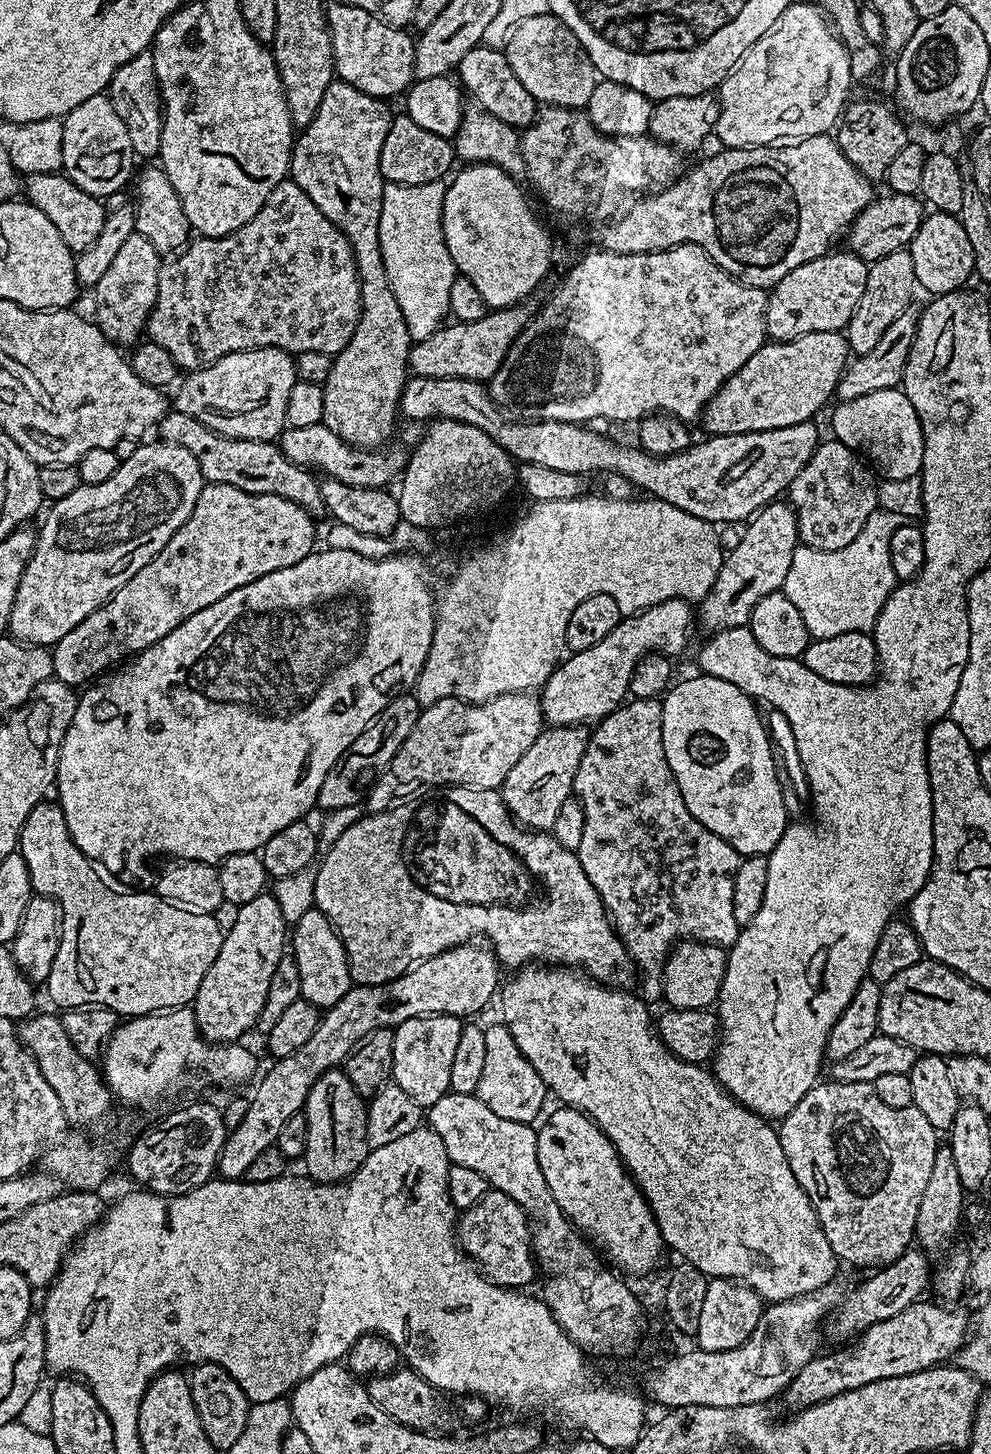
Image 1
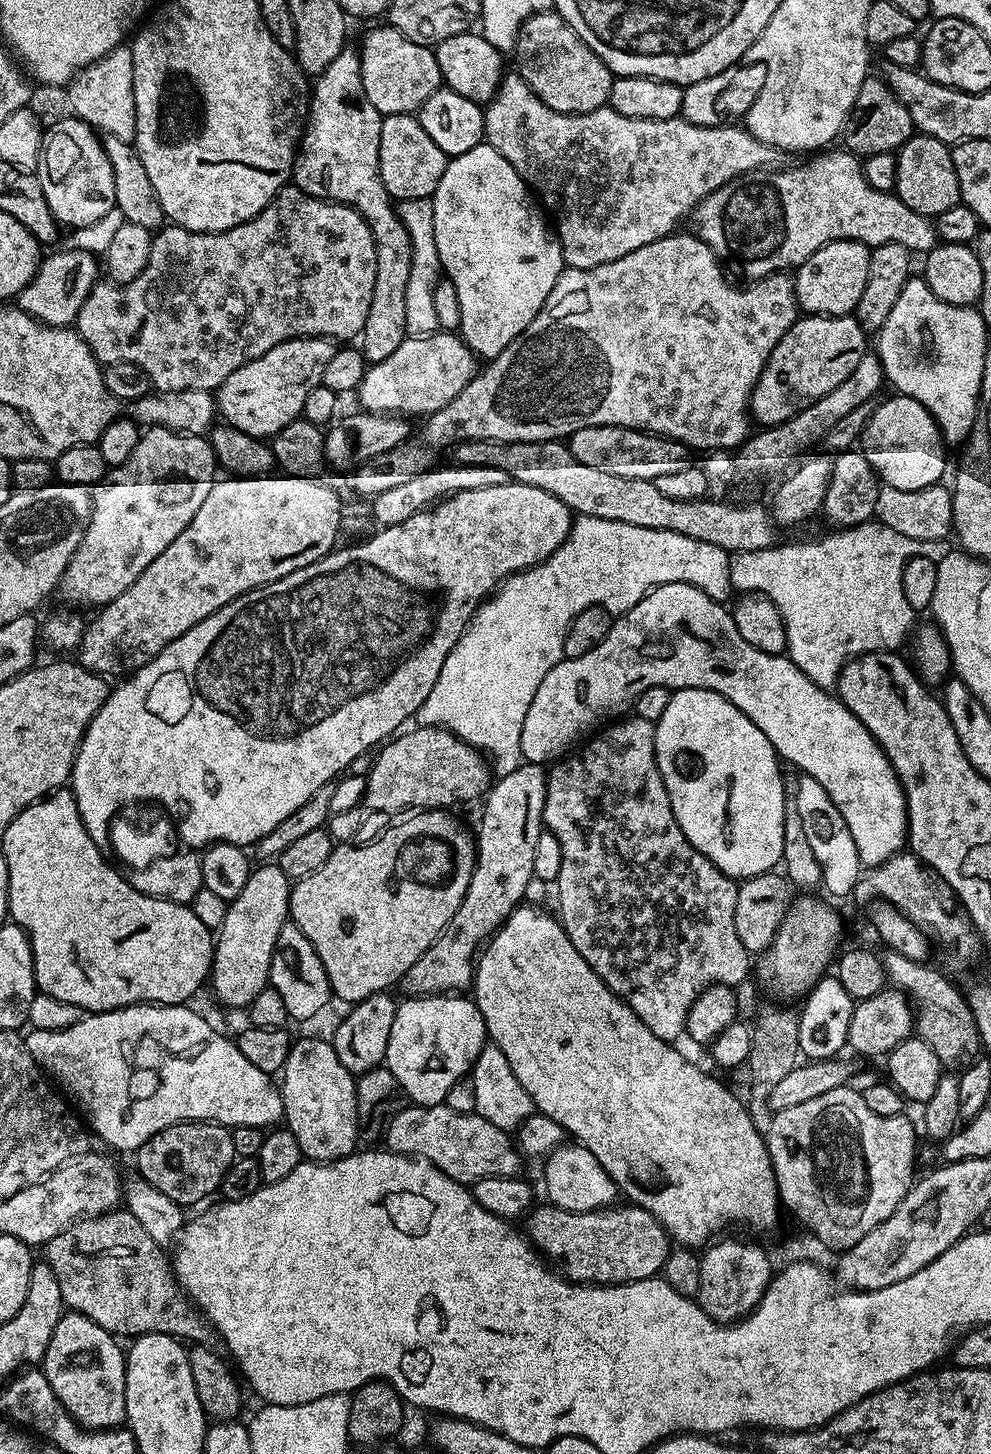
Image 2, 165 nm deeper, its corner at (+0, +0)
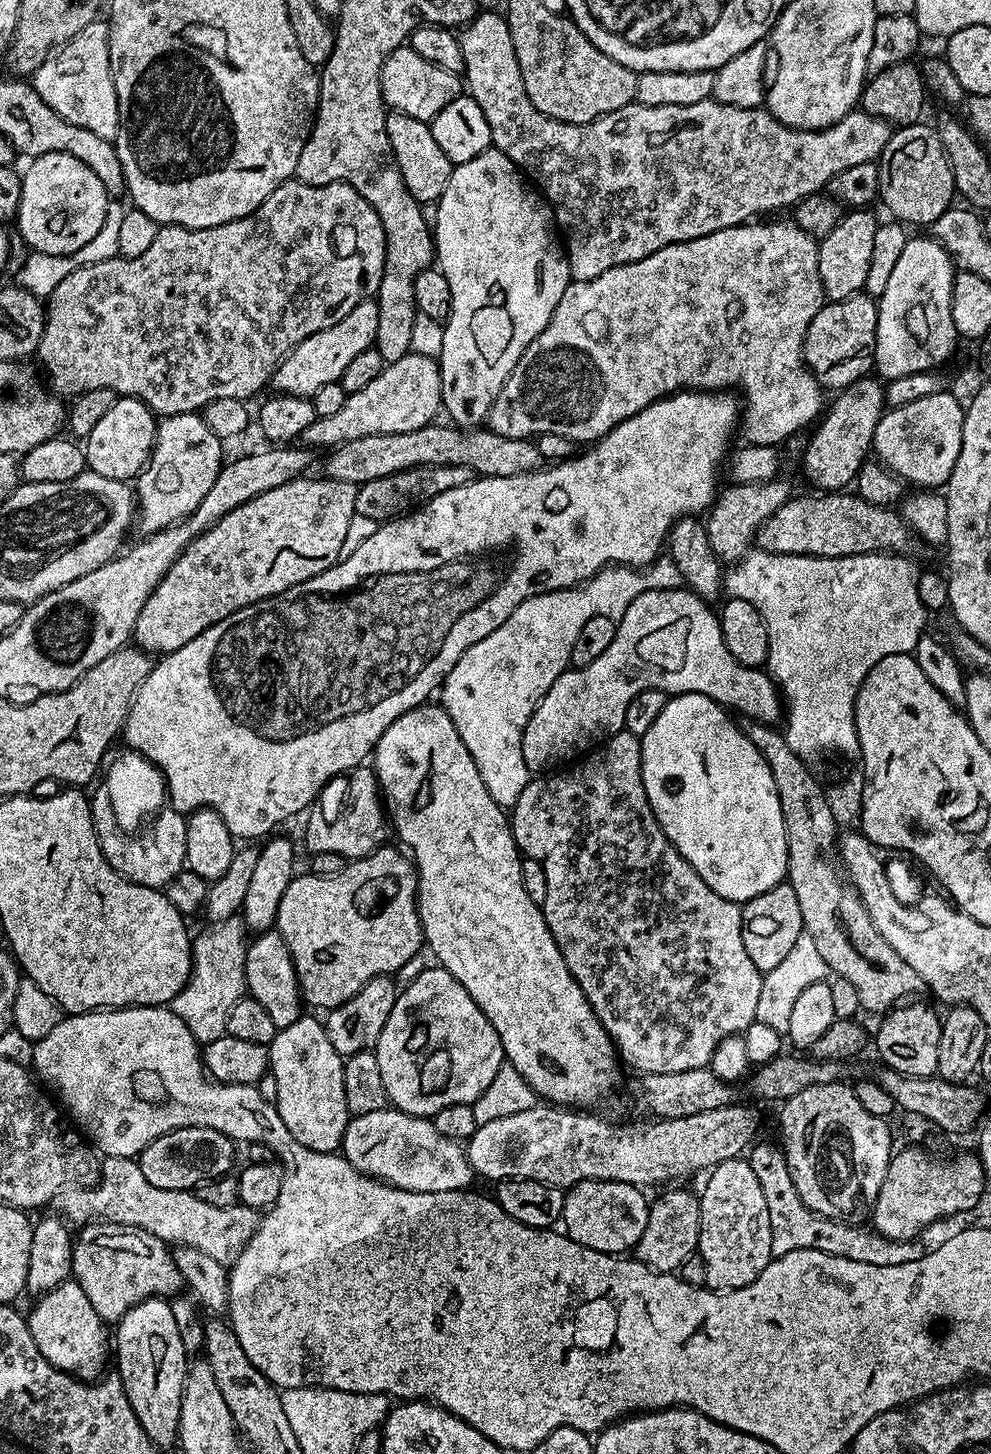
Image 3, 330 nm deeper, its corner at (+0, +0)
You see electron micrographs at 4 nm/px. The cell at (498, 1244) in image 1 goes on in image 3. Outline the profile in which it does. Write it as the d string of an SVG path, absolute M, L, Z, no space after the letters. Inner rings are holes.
M672 1186L661 1194L657 1200L653 1199L648 1205L648 1217L646 1218L646 1230L642 1230L642 1238L638 1238L634 1249L635 1259L640 1260L648 1268L655 1272L679 1273L682 1262L686 1258L697 1255L698 1234L700 1233L700 1198L695 1191L687 1192L684 1188Z

